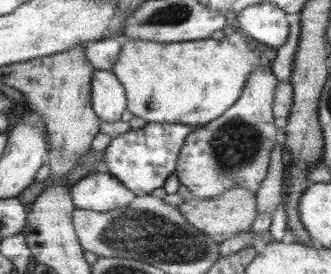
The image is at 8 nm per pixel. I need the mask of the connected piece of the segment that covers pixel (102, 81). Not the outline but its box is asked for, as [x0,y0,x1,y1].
[91,70,127,123]

